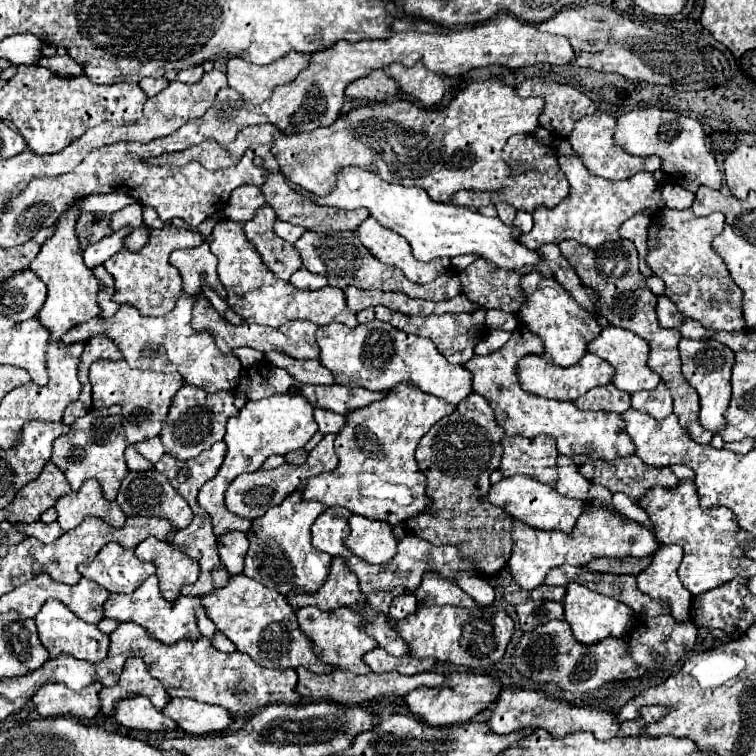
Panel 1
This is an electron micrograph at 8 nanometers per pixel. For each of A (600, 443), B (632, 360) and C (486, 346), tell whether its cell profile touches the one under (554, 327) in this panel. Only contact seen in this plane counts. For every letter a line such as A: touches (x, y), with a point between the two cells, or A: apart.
A: touches (534, 333)
B: touches (594, 338)
C: apart

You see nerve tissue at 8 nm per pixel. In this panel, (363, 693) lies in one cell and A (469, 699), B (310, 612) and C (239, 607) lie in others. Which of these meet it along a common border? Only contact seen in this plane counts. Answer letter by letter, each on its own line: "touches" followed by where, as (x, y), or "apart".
A: touches (429, 687)
B: touches (353, 671)
C: touches (313, 672)

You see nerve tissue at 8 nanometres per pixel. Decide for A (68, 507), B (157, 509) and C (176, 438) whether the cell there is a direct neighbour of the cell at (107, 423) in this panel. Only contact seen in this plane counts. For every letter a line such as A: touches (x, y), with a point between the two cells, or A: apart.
A: touches (99, 485)
B: touches (120, 485)
C: apart

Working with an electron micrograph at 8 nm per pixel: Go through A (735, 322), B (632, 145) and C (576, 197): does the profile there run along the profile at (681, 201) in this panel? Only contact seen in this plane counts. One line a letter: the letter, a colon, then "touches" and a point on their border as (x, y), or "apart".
A: touches (675, 208)
B: touches (681, 186)
C: touches (660, 195)

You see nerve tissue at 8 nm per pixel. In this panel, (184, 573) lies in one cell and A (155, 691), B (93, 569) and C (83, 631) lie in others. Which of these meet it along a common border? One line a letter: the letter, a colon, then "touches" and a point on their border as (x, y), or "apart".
A: apart
B: touches (145, 561)
C: apart

